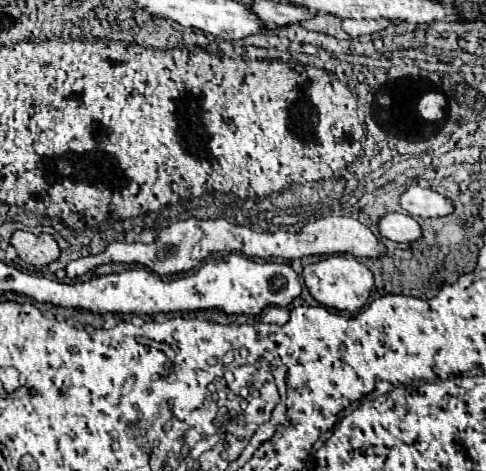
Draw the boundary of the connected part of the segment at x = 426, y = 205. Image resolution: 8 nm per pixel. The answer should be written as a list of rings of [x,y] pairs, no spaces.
[[[412,184],[406,188],[406,192],[400,196],[400,206],[408,214],[420,216],[420,218],[440,218],[454,212],[454,204],[450,198],[430,188],[422,188],[418,184]]]

